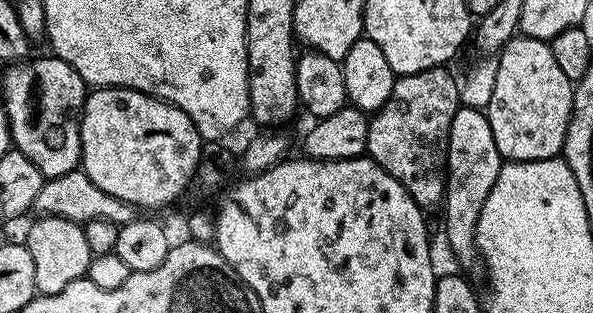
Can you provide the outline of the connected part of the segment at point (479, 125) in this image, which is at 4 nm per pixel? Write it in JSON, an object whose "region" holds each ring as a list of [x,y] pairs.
{"region":[[[462,106],[455,112],[454,121],[450,126],[447,186],[442,205],[445,220],[442,231],[448,236],[459,267],[468,274],[481,271],[482,268],[482,261],[476,249],[477,222],[503,163],[504,159],[494,143],[494,134],[491,133],[487,115],[481,109],[478,111]]]}

